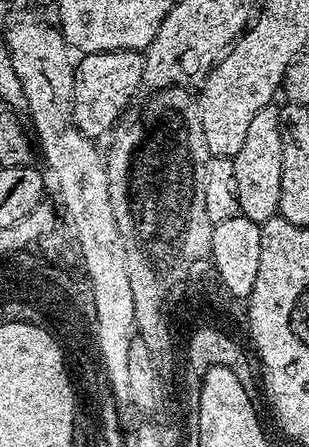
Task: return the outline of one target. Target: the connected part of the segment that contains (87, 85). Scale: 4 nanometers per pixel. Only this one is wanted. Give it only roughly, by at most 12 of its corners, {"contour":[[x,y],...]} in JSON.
{"contour":[[144,52],[75,61],[74,122],[104,136],[141,91]]}

